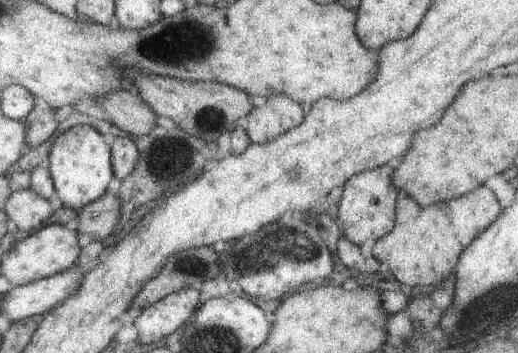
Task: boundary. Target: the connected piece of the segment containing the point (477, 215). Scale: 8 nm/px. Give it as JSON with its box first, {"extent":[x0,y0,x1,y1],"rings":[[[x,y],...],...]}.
{"extent":[337,187,502,287],"rings":[[[477,187],[473,193],[467,193],[459,199],[439,203],[439,205],[429,205],[429,207],[417,207],[411,199],[403,197],[397,199],[394,205],[394,225],[393,228],[380,239],[377,239],[371,249],[371,257],[363,259],[360,255],[359,247],[347,242],[343,237],[337,241],[337,257],[341,264],[348,269],[353,269],[359,274],[374,275],[378,271],[380,264],[387,265],[388,272],[396,283],[406,285],[407,287],[439,287],[440,284],[453,275],[452,270],[457,264],[461,253],[469,246],[479,233],[482,233],[496,218],[501,214],[502,208],[496,201],[493,193],[487,187]]]}

